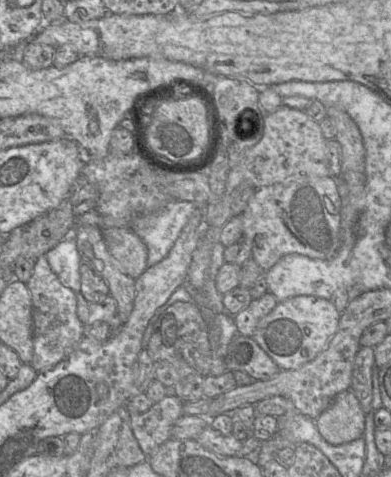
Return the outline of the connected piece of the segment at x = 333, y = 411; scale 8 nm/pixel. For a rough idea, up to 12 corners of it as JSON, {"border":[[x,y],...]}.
{"border":[[348,389],[315,420],[332,445],[362,438],[365,416]]}

